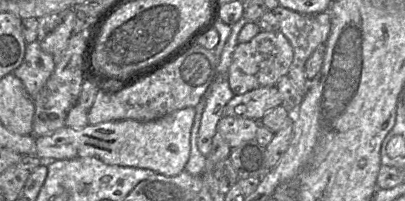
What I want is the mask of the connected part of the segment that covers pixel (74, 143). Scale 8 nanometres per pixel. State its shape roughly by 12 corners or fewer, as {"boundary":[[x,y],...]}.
{"boundary":[[195,107],[148,122],[64,126],[36,138],[42,161],[95,157],[176,176]]}

